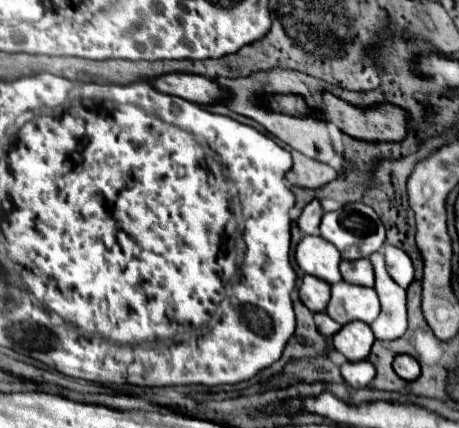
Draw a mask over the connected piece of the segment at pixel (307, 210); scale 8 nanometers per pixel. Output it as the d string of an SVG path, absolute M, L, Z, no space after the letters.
M314 199L314 201L310 201L306 207L304 207L304 211L302 211L302 215L298 217L298 227L300 227L300 231L304 233L304 235L318 235L318 225L320 225L320 217L322 217L322 207L320 207L320 203Z

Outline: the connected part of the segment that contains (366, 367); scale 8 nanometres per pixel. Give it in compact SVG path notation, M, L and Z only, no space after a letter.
M362 359L362 361L346 361L342 367L342 377L354 387L366 387L372 379L374 379L374 365L368 361L368 359Z

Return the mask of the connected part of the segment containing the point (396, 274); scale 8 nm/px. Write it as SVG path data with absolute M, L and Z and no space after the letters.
M392 245L386 247L386 267L388 267L390 277L392 277L400 287L406 289L406 287L414 281L412 261L410 261L410 257L408 257L402 249L392 247Z

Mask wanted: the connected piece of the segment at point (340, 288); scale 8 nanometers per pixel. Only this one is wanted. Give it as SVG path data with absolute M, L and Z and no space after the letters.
M338 281L332 285L332 297L326 313L340 325L350 321L368 321L370 325L380 313L380 301L372 287Z

